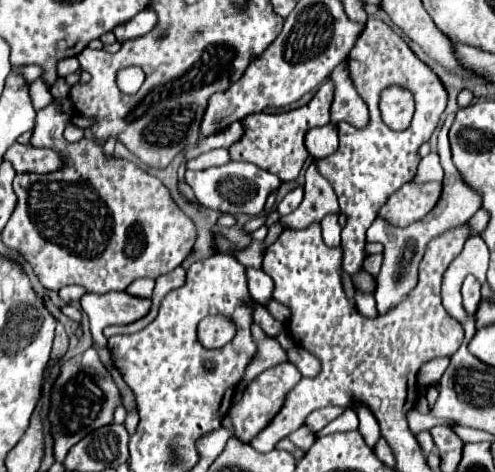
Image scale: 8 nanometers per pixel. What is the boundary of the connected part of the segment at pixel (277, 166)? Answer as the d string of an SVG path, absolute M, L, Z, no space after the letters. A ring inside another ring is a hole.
M325 80L321 88L317 90L317 94L313 96L313 100L303 108L283 112L283 114L263 114L263 112L249 114L249 118L243 118L243 124L245 124L243 138L229 148L231 160L233 162L253 162L259 168L279 176L283 182L295 180L303 162L309 156L303 144L305 130L315 128L315 126L325 126L329 122L331 102L333 102L333 82Z

